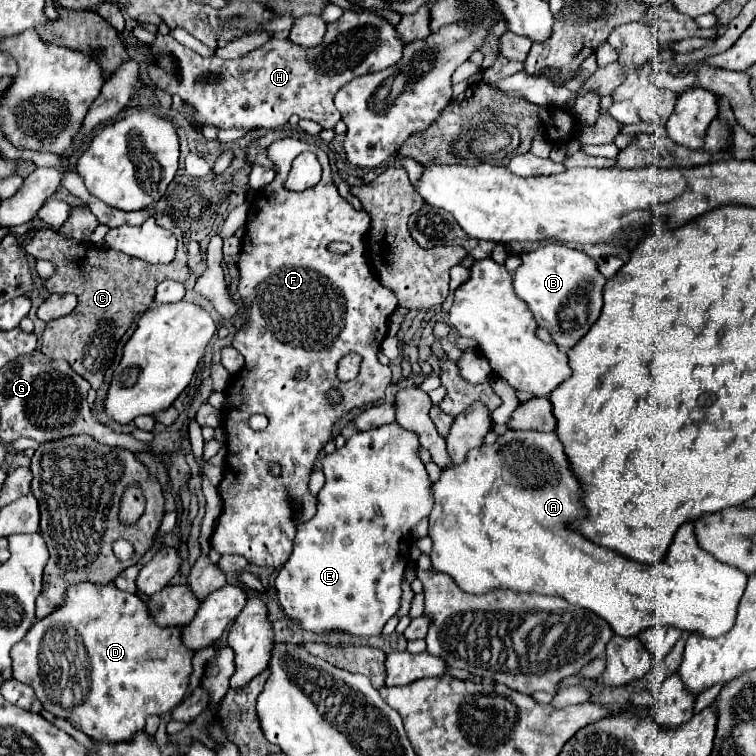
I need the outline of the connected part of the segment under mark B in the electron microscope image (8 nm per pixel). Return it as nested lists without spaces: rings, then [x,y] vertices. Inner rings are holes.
[[[546,244],[540,246],[534,252],[528,252],[522,258],[522,266],[514,274],[514,290],[516,294],[528,304],[530,312],[534,314],[534,320],[538,326],[544,326],[552,340],[568,352],[574,348],[574,344],[580,342],[580,338],[590,330],[590,326],[598,320],[600,308],[602,308],[602,288],[606,284],[606,278],[596,270],[596,264],[590,256],[584,252],[572,250],[564,244]],[[566,306],[578,308],[576,320],[578,328],[576,330],[560,330],[558,320],[564,312]]]

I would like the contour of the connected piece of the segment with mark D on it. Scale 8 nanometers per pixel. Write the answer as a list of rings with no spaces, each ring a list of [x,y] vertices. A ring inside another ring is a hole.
[[[78,582],[66,590],[64,604],[54,610],[54,614],[38,620],[26,638],[14,646],[12,656],[12,676],[34,688],[36,698],[54,716],[68,718],[68,722],[80,728],[94,740],[100,742],[124,742],[130,740],[136,730],[142,730],[146,716],[172,712],[184,700],[194,650],[182,642],[182,630],[174,626],[160,628],[148,612],[148,606],[130,592],[122,592],[110,584]],[[82,669],[90,669],[90,690],[82,700],[80,674]]]

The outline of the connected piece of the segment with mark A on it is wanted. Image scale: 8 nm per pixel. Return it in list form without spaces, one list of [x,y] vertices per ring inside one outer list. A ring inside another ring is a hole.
[[[508,430],[492,446],[484,444],[484,446],[472,448],[462,464],[454,466],[454,468],[442,470],[442,476],[440,476],[438,482],[434,482],[432,492],[434,492],[434,508],[430,512],[430,538],[434,542],[434,548],[432,548],[430,560],[432,560],[434,570],[444,572],[444,574],[450,574],[464,592],[470,592],[470,594],[486,594],[490,590],[514,590],[514,592],[536,592],[536,594],[546,594],[546,596],[560,596],[560,598],[568,600],[574,606],[588,608],[588,610],[596,612],[598,616],[602,616],[612,626],[612,630],[618,636],[638,636],[644,628],[650,628],[650,626],[656,626],[656,624],[664,624],[664,626],[670,626],[672,624],[672,626],[676,626],[680,630],[688,630],[688,632],[694,632],[696,630],[696,632],[700,632],[706,638],[718,638],[718,636],[726,634],[734,626],[736,608],[738,608],[738,602],[740,602],[740,598],[744,594],[748,576],[744,572],[740,572],[740,570],[724,564],[724,562],[718,562],[712,554],[708,554],[706,550],[702,550],[698,546],[698,542],[696,542],[694,524],[692,522],[686,522],[686,526],[680,526],[678,528],[678,532],[674,536],[674,542],[668,548],[666,558],[662,562],[658,562],[658,564],[642,564],[642,562],[636,562],[636,560],[618,556],[614,550],[606,550],[602,546],[596,546],[594,542],[590,542],[588,538],[584,538],[582,534],[578,534],[572,528],[572,522],[586,518],[588,510],[582,504],[582,492],[584,492],[582,490],[582,484],[578,482],[578,478],[576,478],[576,474],[574,474],[574,470],[570,466],[570,460],[566,458],[566,452],[564,452],[562,442],[560,442],[560,438],[558,438],[556,432]]]

